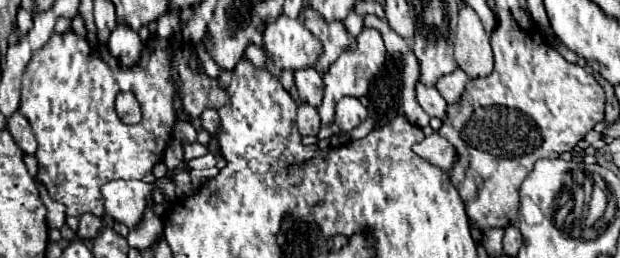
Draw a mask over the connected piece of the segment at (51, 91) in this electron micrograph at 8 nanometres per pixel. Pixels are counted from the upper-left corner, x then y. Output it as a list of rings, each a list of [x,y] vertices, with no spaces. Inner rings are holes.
[[[72,30],[64,34],[52,34],[48,44],[32,56],[22,78],[20,112],[30,120],[36,142],[38,142],[38,150],[36,150],[38,176],[36,178],[44,184],[50,198],[56,202],[62,202],[66,206],[66,214],[76,216],[76,218],[80,218],[86,212],[98,218],[104,216],[104,198],[100,192],[102,184],[110,180],[120,180],[120,178],[142,180],[144,176],[152,174],[154,164],[162,162],[174,124],[180,122],[174,110],[174,96],[182,98],[184,114],[190,120],[200,118],[206,108],[220,110],[224,104],[228,104],[228,90],[222,88],[216,78],[210,78],[204,72],[196,72],[190,66],[188,46],[172,48],[168,38],[154,36],[154,44],[142,50],[140,62],[125,70],[110,68],[98,52],[92,49],[94,48],[89,42]],[[128,91],[136,96],[142,108],[142,120],[134,126],[124,124],[114,110],[114,98],[118,96],[118,93]]]

